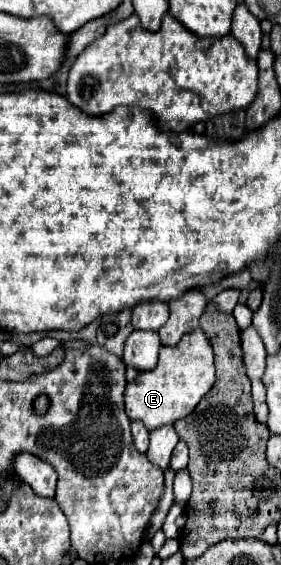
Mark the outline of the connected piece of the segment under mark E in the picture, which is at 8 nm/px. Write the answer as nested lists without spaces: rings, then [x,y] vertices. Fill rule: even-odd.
[[[196,328],[184,334],[176,346],[162,346],[158,366],[154,370],[140,372],[136,380],[126,384],[126,414],[130,420],[142,420],[148,430],[172,424],[180,418],[186,418],[196,408],[200,398],[208,394],[214,382],[216,374],[212,344],[208,342],[206,334]]]

